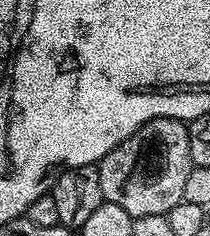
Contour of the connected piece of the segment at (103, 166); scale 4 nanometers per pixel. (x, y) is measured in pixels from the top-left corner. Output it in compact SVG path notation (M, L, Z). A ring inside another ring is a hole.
M155 118L135 134L131 134L115 150L111 150L96 165L99 170L99 186L101 187L101 199L104 203L123 206L127 214L133 217L143 214L159 214L168 216L172 208L185 198L185 187L187 186L187 174L191 174L194 168L191 158L191 142L189 141L189 126L186 121L175 118Z

